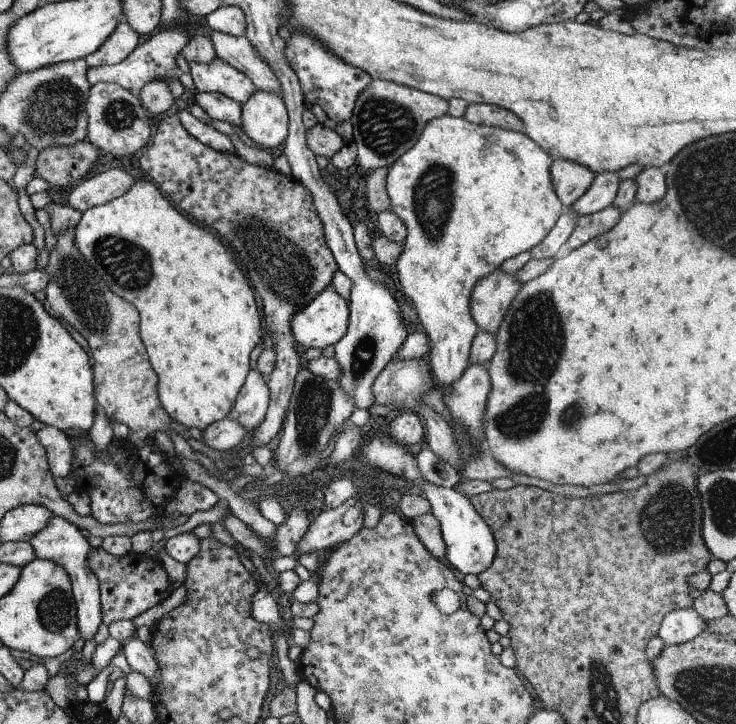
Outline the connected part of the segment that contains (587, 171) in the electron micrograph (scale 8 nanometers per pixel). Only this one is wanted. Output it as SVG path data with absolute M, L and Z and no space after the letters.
M555 159L549 166L551 186L564 208L568 208L591 186L594 174L590 168L570 160Z

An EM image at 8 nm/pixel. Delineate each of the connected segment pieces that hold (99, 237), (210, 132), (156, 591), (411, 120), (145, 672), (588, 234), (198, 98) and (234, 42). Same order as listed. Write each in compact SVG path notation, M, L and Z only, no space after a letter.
M133 180L131 188L127 188L127 192L123 192L123 196L118 196L106 203L87 208L86 211L81 213L79 222L73 227L73 244L79 250L79 254L83 256L83 260L107 284L107 288L113 294L117 294L119 298L127 300L139 312L139 318L141 318L141 324L139 324L138 328L139 336L145 347L149 364L156 374L157 396L163 410L167 412L171 420L179 422L181 426L187 429L198 428L201 431L203 428L207 428L209 424L227 417L233 402L235 402L235 396L237 396L237 392L239 392L239 388L241 388L249 370L249 352L261 341L262 330L259 322L259 312L257 312L253 294L251 294L245 278L241 276L241 272L235 268L235 264L231 260L231 254L219 244L219 240L211 232L205 232L194 221L189 222L181 212L177 212L157 189L151 182Z
M181 109L176 115L179 122L181 122L181 126L189 133L189 136L196 138L199 142L217 152L237 156L237 152L227 135L223 135L211 126L199 121L189 113L189 110Z
M91 547L87 554L87 566L98 579L101 620L106 625L139 616L165 600L172 590L163 567L148 554L129 551L125 556L116 557L108 555L101 547Z
M387 80L369 81L356 96L350 118L351 141L357 149L357 166L361 170L390 167L415 144L428 120L443 116L447 111L446 99L419 92L415 88L405 88Z
M133 636L122 643L121 652L133 672L142 674L151 687L157 686L157 674L160 669L155 660L155 652L149 644Z
M609 205L593 214L576 217L575 226L566 240L569 248L573 250L579 245L585 244L587 240L611 230L617 224L620 212L620 209Z
M195 92L193 98L195 104L212 120L228 122L232 127L239 126L240 104L217 92Z
M220 31L209 32L209 40L217 58L231 64L237 72L243 72L256 90L275 92L281 100L279 82L268 64L259 59L246 36L231 36Z

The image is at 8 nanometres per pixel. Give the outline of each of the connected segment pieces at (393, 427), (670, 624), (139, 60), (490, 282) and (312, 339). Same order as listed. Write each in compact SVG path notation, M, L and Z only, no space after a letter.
M401 410L401 415L389 423L388 436L399 446L413 446L424 438L425 425L417 413Z
M689 606L667 613L662 618L657 635L663 641L663 645L678 645L695 638L705 628L705 620L692 606Z
M173 26L173 28L160 28L150 35L145 42L137 45L129 56L126 56L121 62L115 65L101 65L95 68L86 68L85 78L90 85L96 82L115 83L134 93L143 88L147 82L159 78L167 82L167 90L171 92L173 100L179 98L184 92L181 82L179 82L179 70L175 64L177 54L183 50L183 46L189 42L185 26Z
M497 269L475 282L469 295L469 312L477 329L494 335L511 300L519 290L513 274Z
M327 287L291 317L291 336L301 351L321 351L345 334L348 314L348 301L335 293L334 288Z

